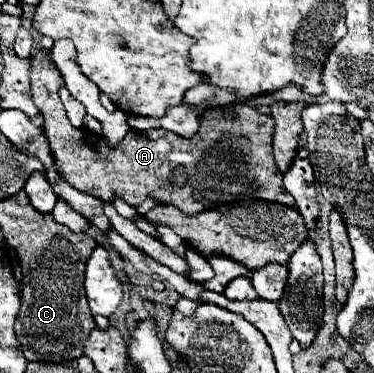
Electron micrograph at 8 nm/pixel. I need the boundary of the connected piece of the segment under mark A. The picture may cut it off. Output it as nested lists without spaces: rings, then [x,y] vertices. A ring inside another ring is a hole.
[[[38,52],[32,60],[30,78],[32,98],[44,116],[44,134],[56,158],[58,172],[64,174],[68,184],[76,190],[100,200],[118,196],[130,206],[138,206],[148,196],[154,196],[160,204],[172,204],[190,216],[246,198],[294,206],[292,196],[284,190],[282,174],[276,170],[272,156],[274,120],[246,104],[234,108],[234,118],[232,114],[224,116],[210,110],[202,116],[200,132],[194,138],[182,138],[162,128],[146,132],[130,130],[116,148],[108,148],[102,136],[70,124],[58,96],[62,76],[52,66],[46,52]]]

